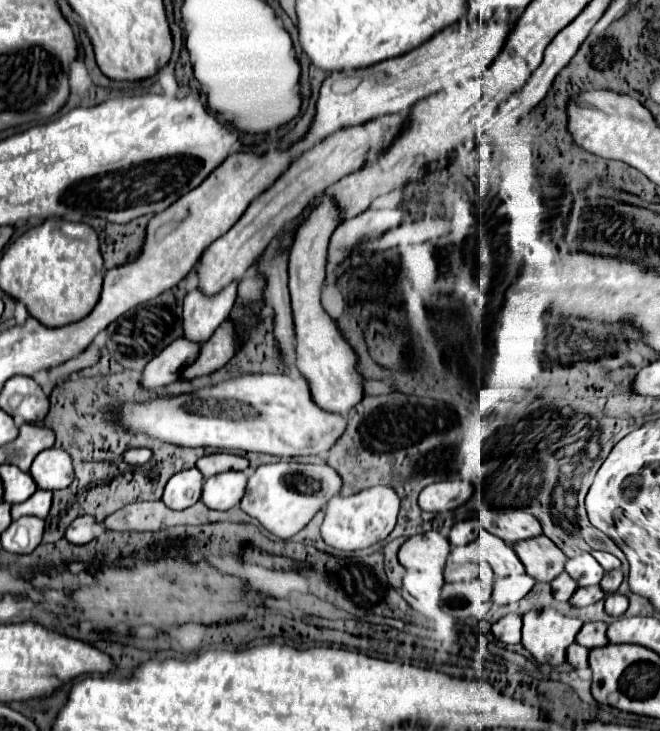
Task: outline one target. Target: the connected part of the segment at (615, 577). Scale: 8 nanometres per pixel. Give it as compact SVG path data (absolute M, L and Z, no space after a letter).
M612 570L612 572L606 572L604 574L600 586L604 588L606 594L614 594L618 590L618 586L622 584L622 580L624 580L624 574L620 570Z

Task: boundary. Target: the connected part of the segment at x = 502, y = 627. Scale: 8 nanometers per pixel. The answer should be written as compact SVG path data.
M508 614L492 624L492 634L496 640L504 644L518 644L520 628L522 628L522 618L518 614Z

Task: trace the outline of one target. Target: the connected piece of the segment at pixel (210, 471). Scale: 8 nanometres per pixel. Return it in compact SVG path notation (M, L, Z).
M210 454L210 456L200 458L196 462L196 468L204 474L204 478L210 478L226 470L246 470L248 460L234 454Z

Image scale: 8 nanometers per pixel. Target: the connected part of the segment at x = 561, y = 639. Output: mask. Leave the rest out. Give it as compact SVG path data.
M554 608L530 610L524 614L522 644L540 664L560 666L566 662L566 648L574 642L582 620L562 616Z

